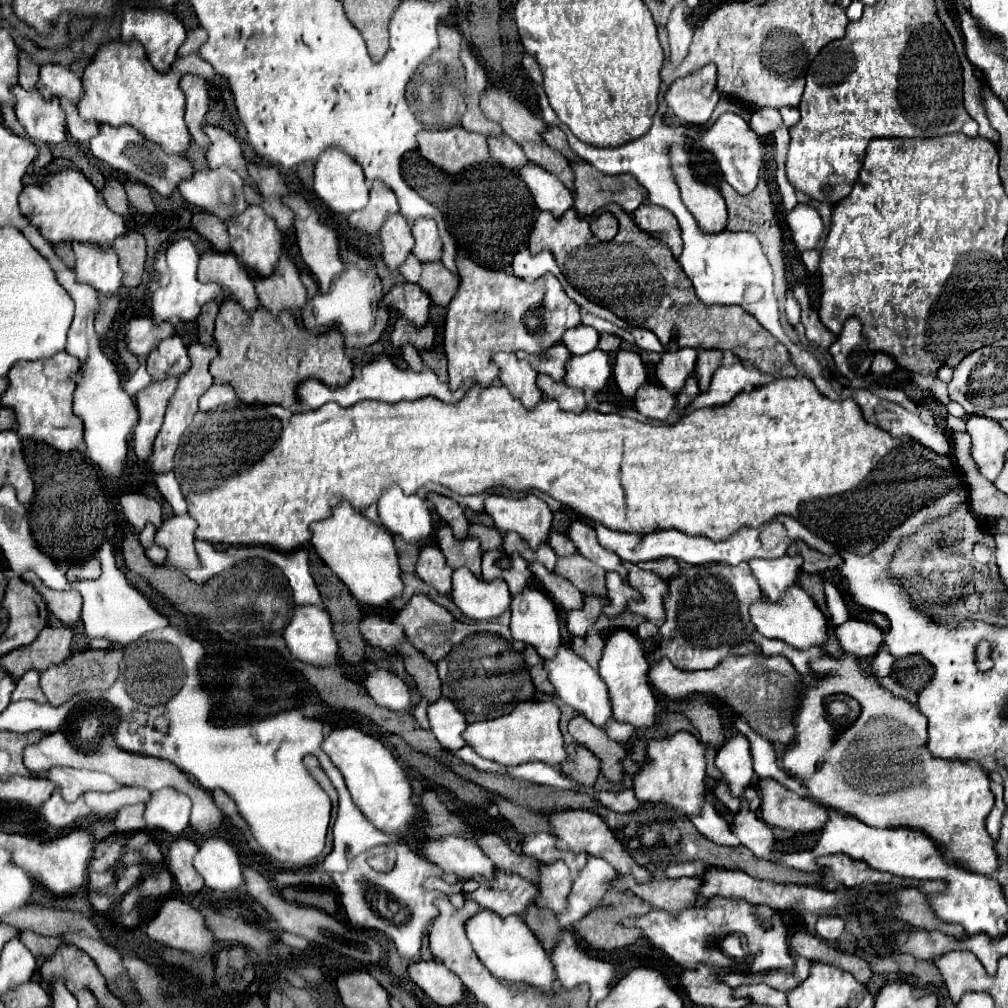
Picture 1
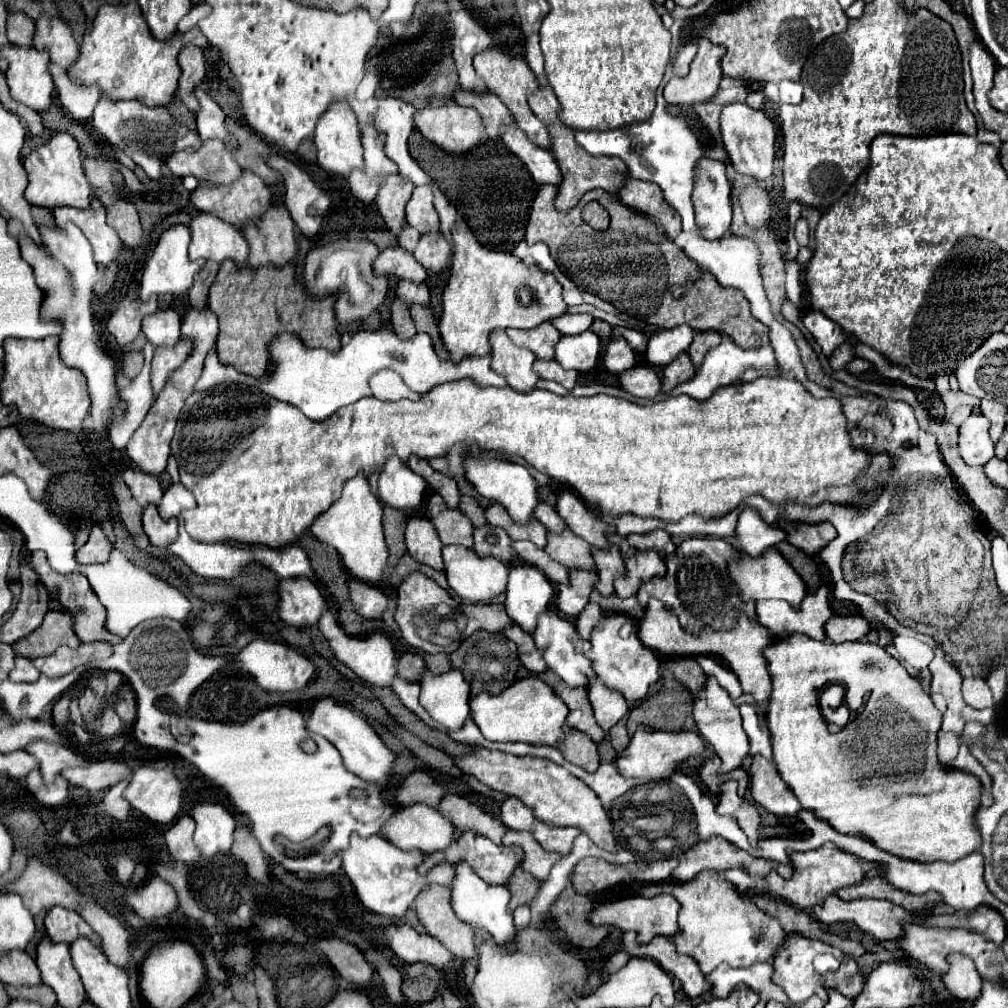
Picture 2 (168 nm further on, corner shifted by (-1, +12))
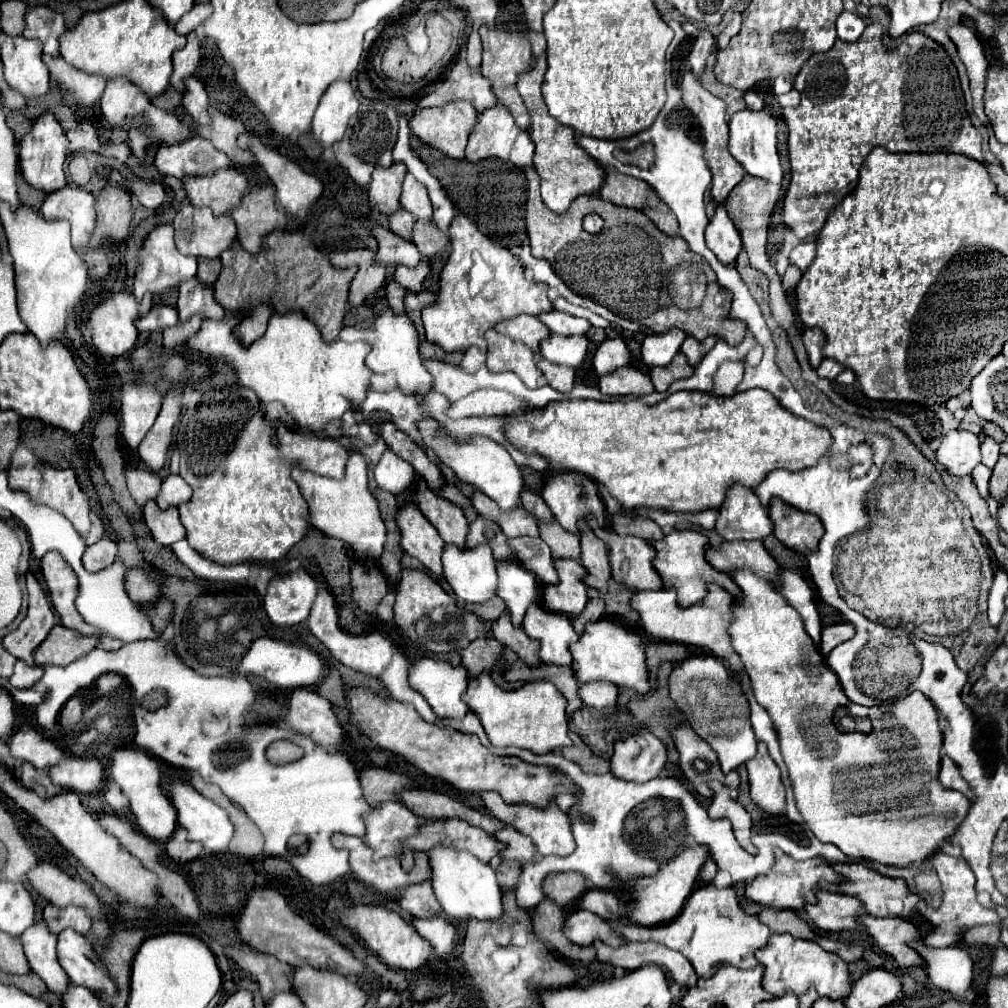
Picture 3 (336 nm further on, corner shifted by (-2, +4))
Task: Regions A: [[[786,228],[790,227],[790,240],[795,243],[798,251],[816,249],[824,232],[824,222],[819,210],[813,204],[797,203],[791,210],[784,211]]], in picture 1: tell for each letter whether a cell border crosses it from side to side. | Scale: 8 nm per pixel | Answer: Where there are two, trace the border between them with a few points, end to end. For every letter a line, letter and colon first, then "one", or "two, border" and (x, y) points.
A: one

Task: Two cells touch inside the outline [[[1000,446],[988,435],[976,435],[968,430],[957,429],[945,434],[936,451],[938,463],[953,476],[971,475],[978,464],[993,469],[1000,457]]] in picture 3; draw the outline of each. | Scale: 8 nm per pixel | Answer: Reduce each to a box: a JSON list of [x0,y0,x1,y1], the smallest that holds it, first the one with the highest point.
[[936,429,982,476],[981,434,1000,469]]

